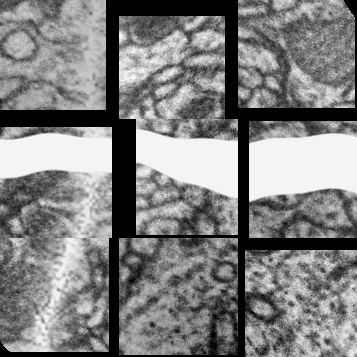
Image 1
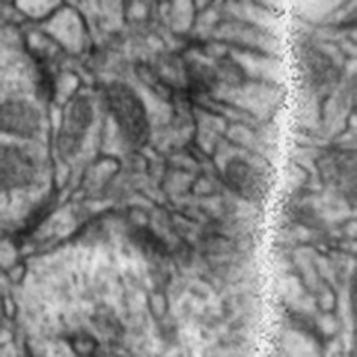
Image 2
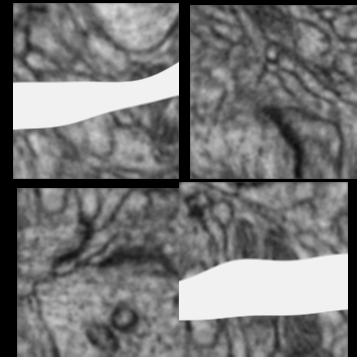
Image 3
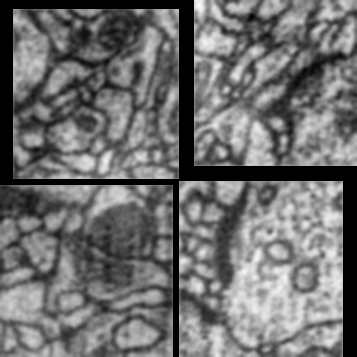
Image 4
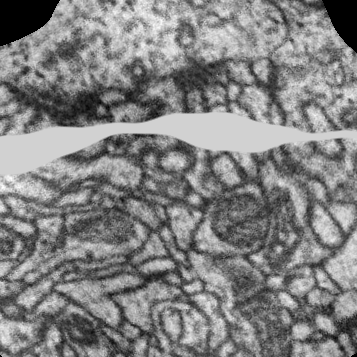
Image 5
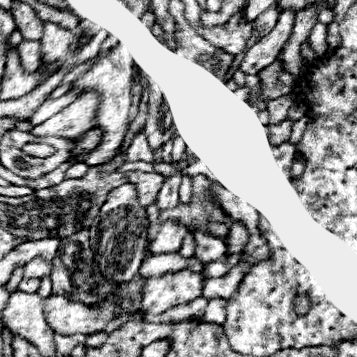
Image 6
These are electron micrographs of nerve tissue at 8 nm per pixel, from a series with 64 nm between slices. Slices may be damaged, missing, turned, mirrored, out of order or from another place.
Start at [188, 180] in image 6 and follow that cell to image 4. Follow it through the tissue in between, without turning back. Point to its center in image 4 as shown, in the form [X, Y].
[194, 208]

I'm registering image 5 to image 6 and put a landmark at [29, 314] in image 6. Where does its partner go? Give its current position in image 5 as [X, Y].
[341, 264]

